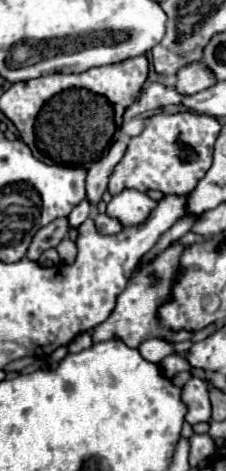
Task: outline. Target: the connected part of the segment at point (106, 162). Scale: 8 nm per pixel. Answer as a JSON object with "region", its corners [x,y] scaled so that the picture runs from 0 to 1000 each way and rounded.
{"region":[[[509,297],[491,306],[491,314],[473,318],[473,327],[420,344],[394,365],[385,365],[385,382],[376,382],[376,395],[385,395],[385,425],[412,442],[429,442],[429,433],[447,429],[447,416],[465,412],[473,403],[473,378],[500,361],[500,352],[527,344],[527,335],[544,331],[544,318],[553,318],[553,297]]]}

